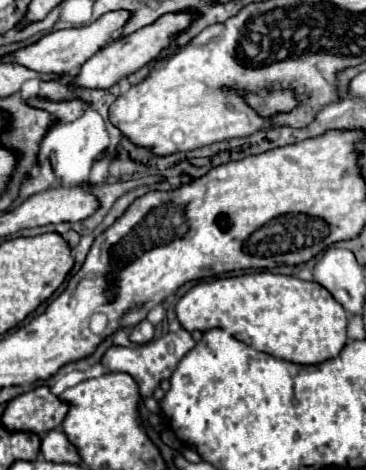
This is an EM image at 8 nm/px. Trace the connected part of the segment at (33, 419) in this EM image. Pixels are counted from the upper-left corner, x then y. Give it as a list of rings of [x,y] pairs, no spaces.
[[[37,386],[27,394],[13,398],[3,414],[7,430],[27,430],[47,434],[55,430],[67,416],[67,402],[55,396],[47,386]]]

